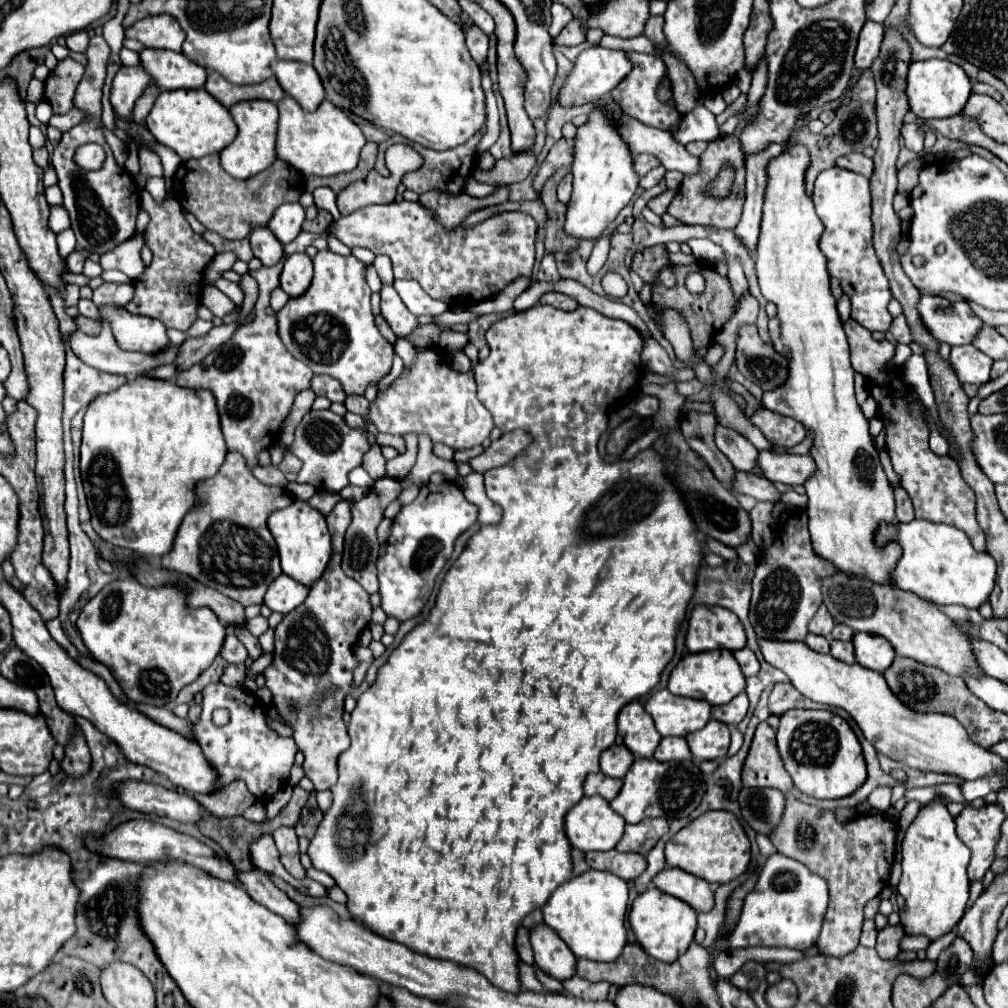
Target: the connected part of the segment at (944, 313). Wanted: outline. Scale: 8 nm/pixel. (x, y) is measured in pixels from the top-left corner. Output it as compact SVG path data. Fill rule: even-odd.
M922 296L918 310L924 326L936 336L936 340L950 346L972 344L984 326L964 300L952 302L942 296Z

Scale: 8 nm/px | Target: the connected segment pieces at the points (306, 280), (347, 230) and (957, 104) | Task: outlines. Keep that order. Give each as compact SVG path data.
M304 252L290 254L280 274L280 288L288 296L300 296L312 282L312 260Z
M402 200L402 202L360 208L348 216L342 216L340 220L336 220L330 226L330 230L348 248L362 246L362 248L372 250L374 254L386 254L392 260L394 278L416 280L416 282L420 282L422 290L428 296L442 300L452 308L456 308L456 306L468 308L482 300L494 298L500 290L504 290L516 278L532 274L534 240L536 240L538 224L526 212L500 212L500 214L494 214L494 216L478 222L476 226L466 228L464 224L460 224L450 230L442 222L438 222L436 214L432 210L428 210L424 204Z
M922 60L922 62L912 62L908 70L908 104L910 112L914 112L918 118L946 118L952 114L962 112L968 96L970 96L970 78L966 72L958 66L952 64L950 60Z

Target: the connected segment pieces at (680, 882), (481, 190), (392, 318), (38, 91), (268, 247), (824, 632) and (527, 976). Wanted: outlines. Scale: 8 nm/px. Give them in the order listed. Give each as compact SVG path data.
M666 868L654 878L654 884L658 890L686 902L696 912L710 912L714 908L712 886L702 878L690 876L688 872L682 872L678 868Z
M468 176L464 192L470 194L470 196L488 196L492 192L492 186L484 184L484 182L478 182L474 176Z
M384 284L380 290L380 296L382 296L382 316L388 320L388 324L392 326L396 336L406 338L418 326L416 316L404 306L404 302L398 296L398 292L394 290L394 286Z
M32 80L30 86L28 86L28 94L26 94L26 100L32 102L32 104L40 104L44 100L44 84L40 80Z
M254 226L248 240L250 240L254 256L260 258L264 266L276 264L284 254L282 244L278 242L278 238L272 234L272 230L268 226Z
M820 606L818 612L814 614L814 618L810 620L808 630L812 634L818 634L818 636L826 636L828 638L828 634L832 632L832 628L834 628L834 618L828 614L828 608L826 606Z
M518 962L518 976L520 976L520 982L526 990L532 990L532 992L542 992L542 984L536 980L536 974L534 974L534 968L524 964L524 962Z

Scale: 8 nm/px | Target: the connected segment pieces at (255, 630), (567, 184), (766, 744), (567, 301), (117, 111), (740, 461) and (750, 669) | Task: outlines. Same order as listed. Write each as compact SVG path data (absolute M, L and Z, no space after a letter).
M256 616L256 618L248 620L246 628L248 628L254 636L260 636L264 630L268 630L268 618L264 618L264 616Z
M568 172L558 184L558 200L566 204L570 200L570 194L572 194L572 172Z
M760 722L742 768L742 784L758 788L778 788L784 794L792 790L792 780L784 770L776 748L776 732Z
M546 292L540 298L540 304L550 304L554 308L562 308L562 310L574 310L578 306L578 302L562 292Z
M122 66L114 76L110 94L114 114L133 122L132 106L148 84L152 84L152 78L144 72L142 66Z
M718 424L716 426L716 446L720 452L726 454L726 458L732 462L732 466L738 472L762 476L762 470L758 466L758 450L744 436Z
M742 648L742 650L734 652L734 658L738 660L738 664L740 664L740 668L742 668L742 674L744 674L746 678L758 674L760 662L758 662L756 654L754 654L750 648Z

